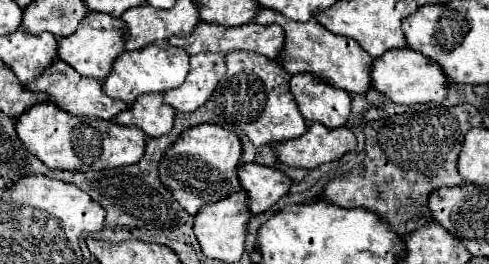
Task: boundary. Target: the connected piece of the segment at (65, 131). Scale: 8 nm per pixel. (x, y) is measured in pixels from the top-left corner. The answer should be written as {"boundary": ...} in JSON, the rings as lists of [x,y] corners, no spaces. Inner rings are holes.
{"boundary":[[[54,101],[36,103],[22,113],[16,123],[16,133],[24,147],[36,155],[50,169],[68,171],[102,171],[122,165],[134,165],[142,159],[146,149],[146,135],[134,125],[118,125],[116,121],[102,121],[92,117],[74,117],[58,109]]]}

